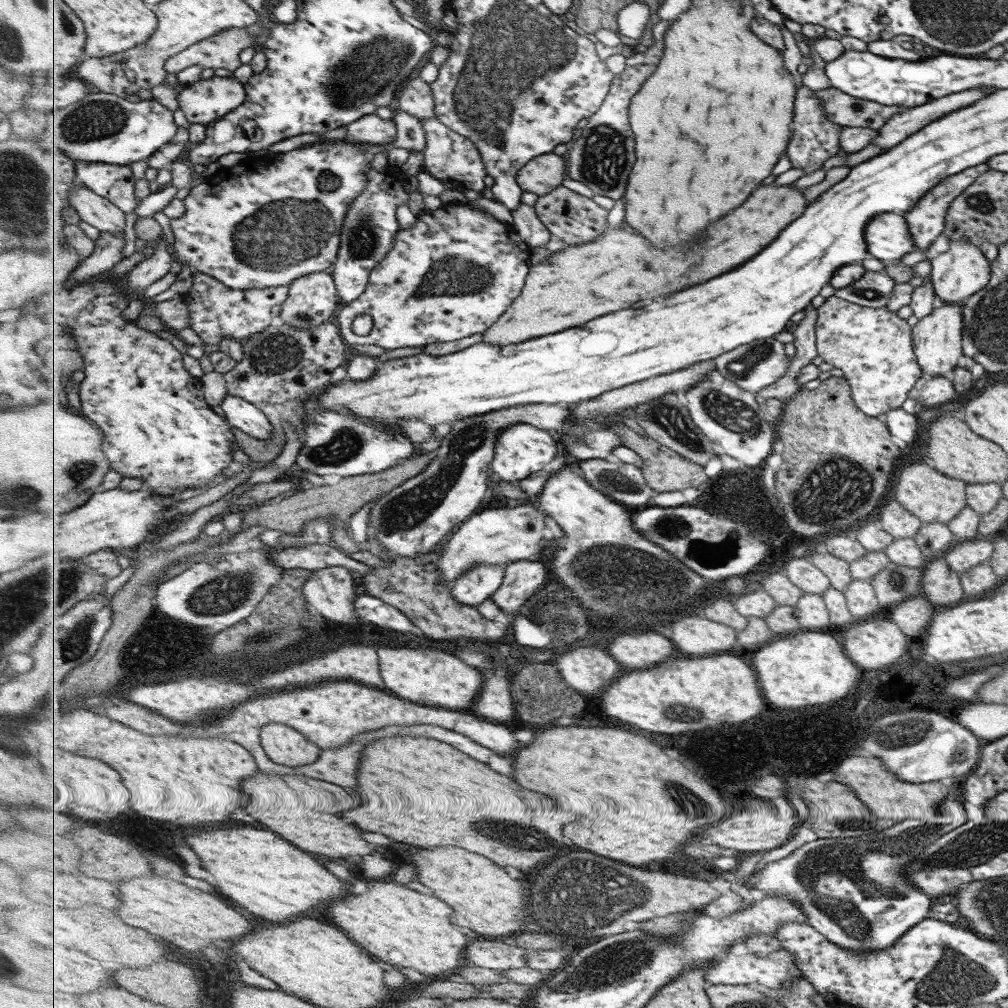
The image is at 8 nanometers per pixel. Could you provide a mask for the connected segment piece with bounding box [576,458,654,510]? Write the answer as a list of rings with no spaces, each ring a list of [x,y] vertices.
[[[592,459],[577,462],[578,470],[604,494],[631,509],[651,506],[652,488],[644,471],[636,464],[628,464],[617,459]]]

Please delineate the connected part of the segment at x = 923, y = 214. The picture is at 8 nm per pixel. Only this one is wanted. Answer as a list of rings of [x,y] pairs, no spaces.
[[[982,163],[967,168],[966,170],[961,170],[958,174],[952,175],[951,177],[944,178],[943,181],[933,186],[934,188],[932,190],[928,190],[928,194],[924,194],[919,199],[918,204],[912,206],[907,212],[904,212],[903,217],[908,225],[908,232],[915,246],[915,250],[923,250],[926,252],[930,248],[930,244],[940,234],[943,234],[943,230],[945,229],[945,216],[947,215],[947,210],[952,200],[958,198],[975,181],[975,178],[978,178],[988,169],[990,169],[989,166],[986,163]]]

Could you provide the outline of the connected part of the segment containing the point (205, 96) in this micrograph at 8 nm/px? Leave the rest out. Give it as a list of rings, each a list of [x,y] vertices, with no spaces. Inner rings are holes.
[[[236,78],[200,79],[180,95],[181,110],[194,124],[212,125],[247,101],[247,86]]]

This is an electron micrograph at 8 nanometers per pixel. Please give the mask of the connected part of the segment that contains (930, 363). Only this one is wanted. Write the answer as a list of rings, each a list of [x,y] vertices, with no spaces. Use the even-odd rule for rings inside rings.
[[[937,303],[936,308],[932,310],[928,316],[923,316],[918,319],[917,324],[911,328],[913,340],[913,351],[917,356],[918,364],[921,366],[921,371],[924,376],[935,377],[951,376],[952,370],[958,365],[958,358],[963,354],[963,310],[962,306],[954,303]]]

